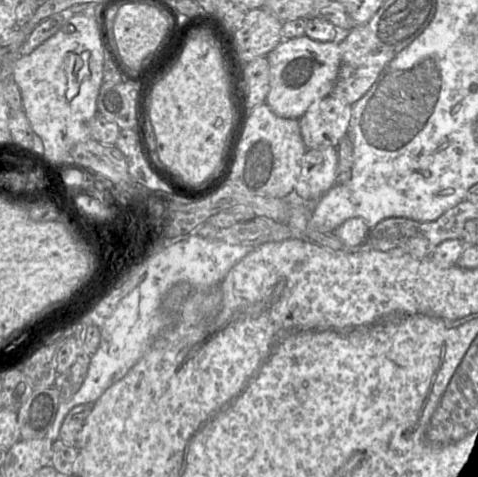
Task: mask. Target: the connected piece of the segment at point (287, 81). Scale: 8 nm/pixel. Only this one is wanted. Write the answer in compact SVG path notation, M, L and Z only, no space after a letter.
M302 36L283 41L267 56L270 91L266 103L279 117L300 119L311 105L331 95L340 70L340 44Z

